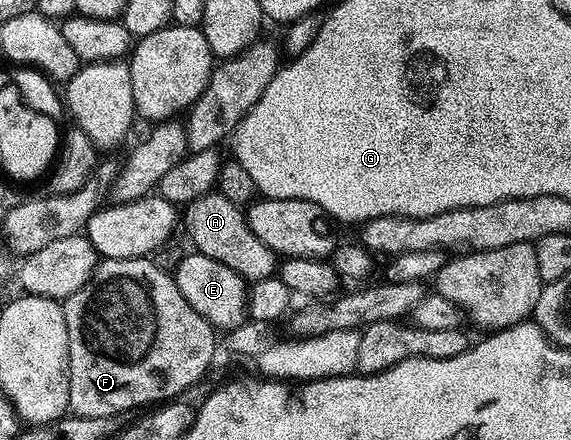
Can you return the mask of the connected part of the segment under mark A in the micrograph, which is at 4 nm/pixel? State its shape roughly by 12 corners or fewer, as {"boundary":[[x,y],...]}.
{"boundary":[[219,192],[182,211],[195,252],[245,281],[275,274],[275,253]]}

